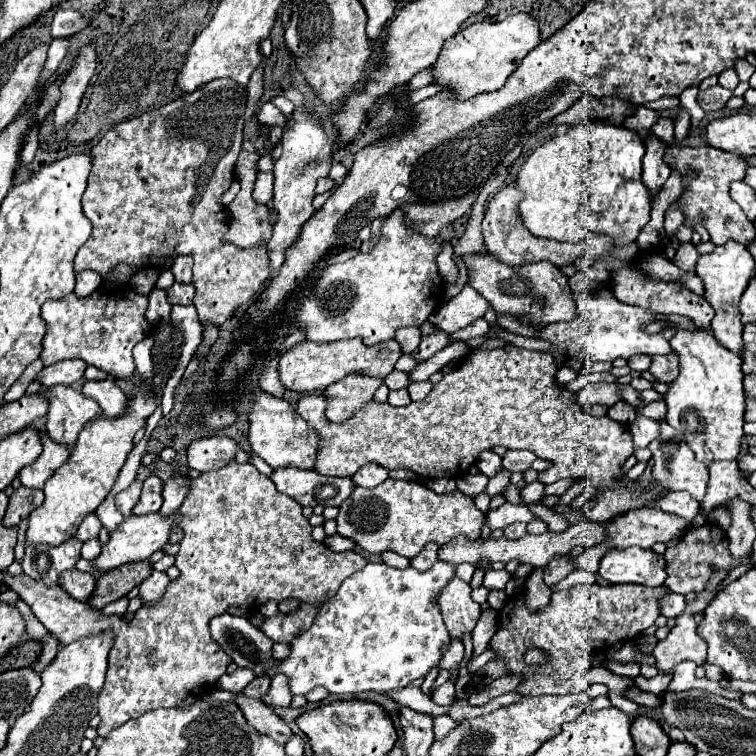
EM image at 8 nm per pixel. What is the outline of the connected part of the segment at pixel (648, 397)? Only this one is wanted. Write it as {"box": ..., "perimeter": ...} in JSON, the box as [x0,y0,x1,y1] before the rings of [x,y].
{"box":[618,385,664,407],"perimeter":[[[618,385],[618,389],[620,389],[620,395],[622,395],[622,399],[626,401],[626,403],[630,403],[630,405],[634,405],[634,407],[644,407],[646,403],[650,403],[650,401],[658,401],[658,399],[664,399],[664,395],[660,395],[658,391],[654,391],[654,389],[650,389],[650,391],[634,391],[632,389],[632,385]]]}

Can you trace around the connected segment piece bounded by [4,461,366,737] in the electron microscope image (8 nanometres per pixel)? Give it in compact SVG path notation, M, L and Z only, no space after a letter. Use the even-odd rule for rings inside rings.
M232 461L224 469L202 473L192 479L192 491L178 509L182 519L178 525L184 529L184 539L180 541L180 551L176 555L176 565L180 575L172 579L162 595L162 601L142 605L134 617L128 621L126 615L104 615L100 609L92 609L88 603L74 601L60 587L46 587L28 575L12 577L4 571L4 583L14 589L32 609L32 613L44 623L44 627L64 645L78 641L82 637L112 631L114 645L108 655L106 683L98 695L98 715L102 717L98 725L98 735L108 737L110 731L122 727L126 721L140 717L146 711L158 707L174 707L188 695L206 693L216 687L216 681L226 673L232 659L224 649L210 637L210 619L228 613L230 607L252 609L268 601L298 599L308 605L322 605L334 597L342 581L366 565L366 559L356 551L334 553L324 543L310 537L310 523L302 515L302 505L286 497L276 489L270 477L262 475L254 465Z

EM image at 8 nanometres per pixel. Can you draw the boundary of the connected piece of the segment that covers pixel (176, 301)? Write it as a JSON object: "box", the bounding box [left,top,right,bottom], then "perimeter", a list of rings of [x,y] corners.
{"box":[168,283,194,305],"perimeter":[[[174,283],[168,291],[168,301],[172,305],[190,305],[194,299],[194,285],[182,285],[182,283]]]}

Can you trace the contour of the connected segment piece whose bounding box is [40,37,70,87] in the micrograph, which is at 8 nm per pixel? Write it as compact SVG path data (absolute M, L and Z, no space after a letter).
M66 37L66 39L52 39L50 49L48 49L48 59L46 59L46 65L44 65L44 71L42 71L40 87L42 87L42 85L46 83L46 79L52 77L54 71L60 67L62 59L64 59L66 53L68 53L68 47L70 47L70 37Z

